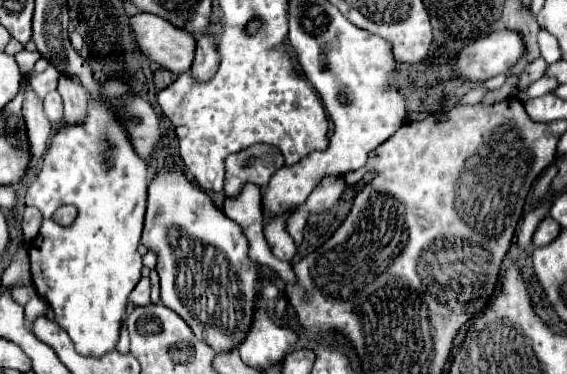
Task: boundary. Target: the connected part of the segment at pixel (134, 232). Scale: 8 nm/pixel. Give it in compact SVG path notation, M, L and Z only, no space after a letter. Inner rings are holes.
M107 78L101 84L103 100L91 100L87 118L73 126L65 124L51 138L51 144L43 156L43 168L27 186L25 194L25 204L39 208L43 214L41 230L29 244L33 284L37 294L55 310L57 324L71 336L75 350L83 356L99 358L117 346L129 292L141 280L143 264L137 246L141 240L147 206L147 162L133 150L133 144L129 144L129 132L119 122L117 110L109 106L109 100L121 100L133 94L135 90L127 82ZM65 204L73 204L77 208L77 218L67 228L53 220L53 212Z

